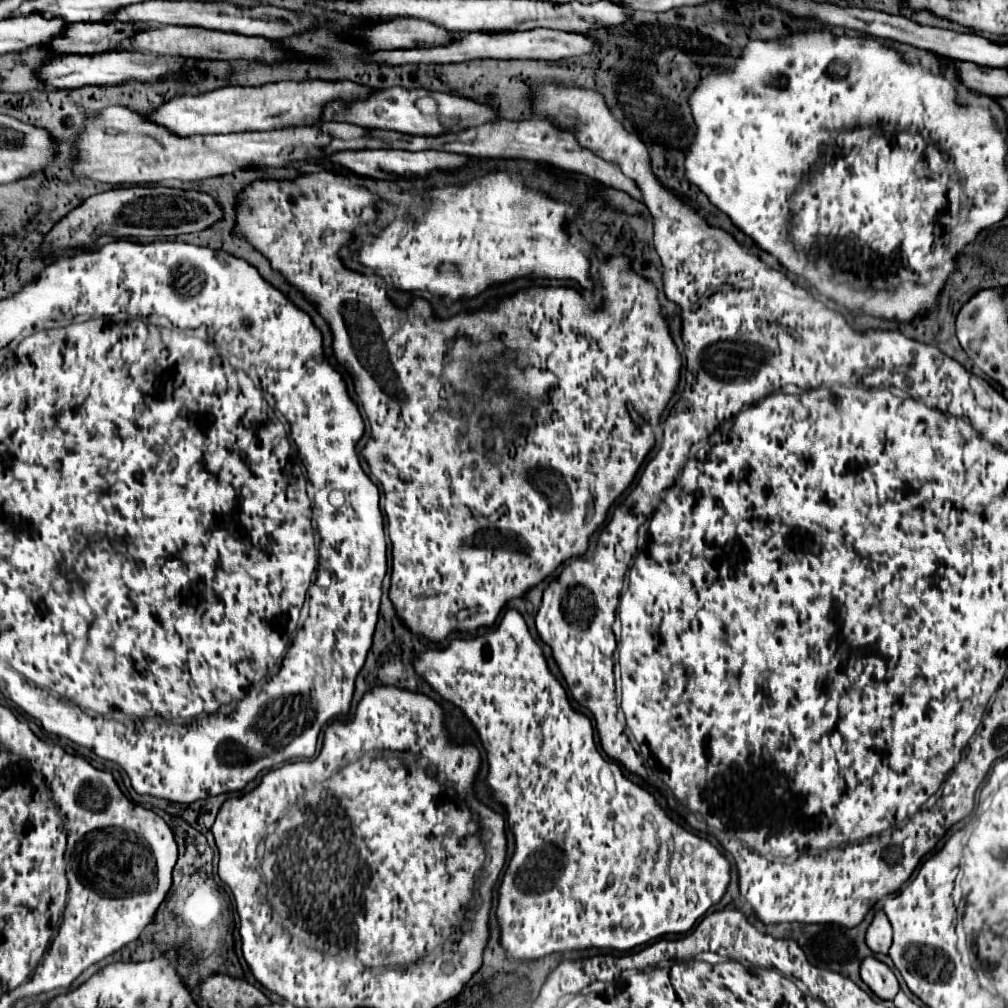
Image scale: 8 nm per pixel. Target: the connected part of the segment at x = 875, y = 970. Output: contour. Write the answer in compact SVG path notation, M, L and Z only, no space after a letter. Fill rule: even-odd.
M867 956L861 960L861 978L863 982L881 998L881 1000L893 1000L895 994L899 992L899 982L893 974L893 970L883 964L881 960Z

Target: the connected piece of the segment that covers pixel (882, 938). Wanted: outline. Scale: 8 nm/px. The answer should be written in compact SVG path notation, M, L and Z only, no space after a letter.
M881 910L875 912L875 916L867 928L867 934L865 934L865 942L875 954L877 952L887 954L887 950L891 946L891 924Z

